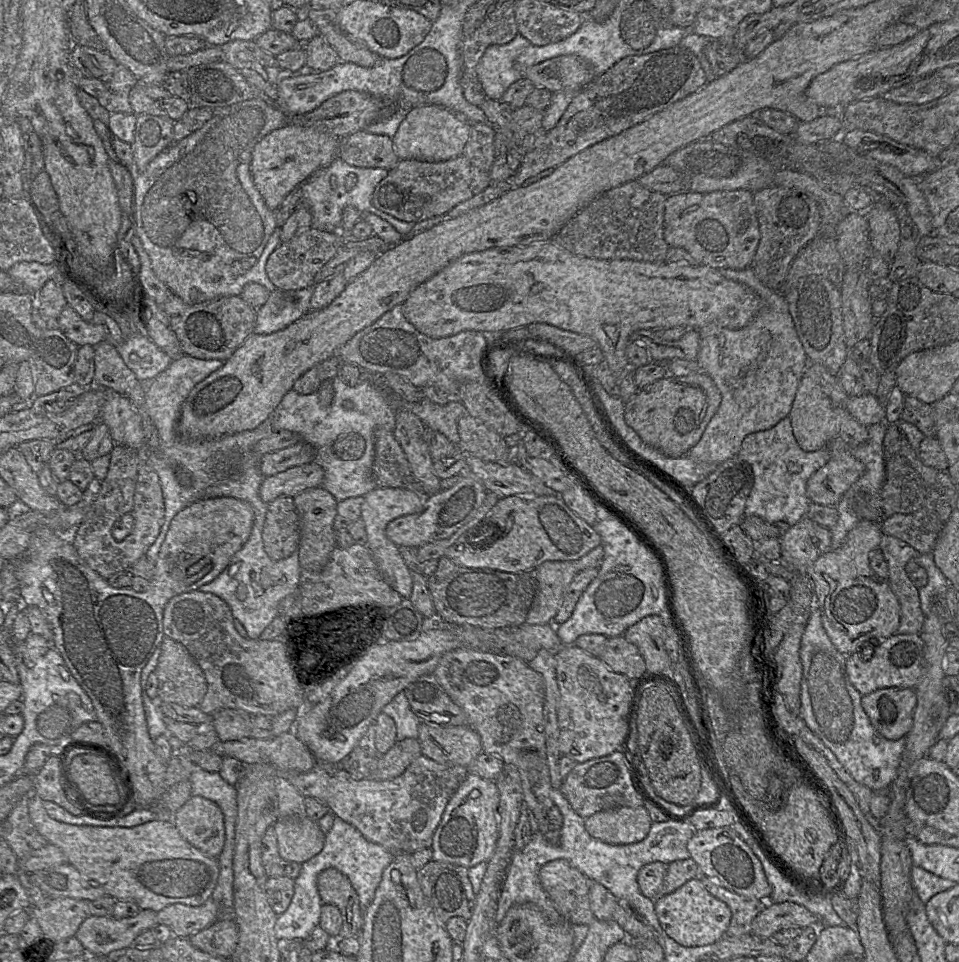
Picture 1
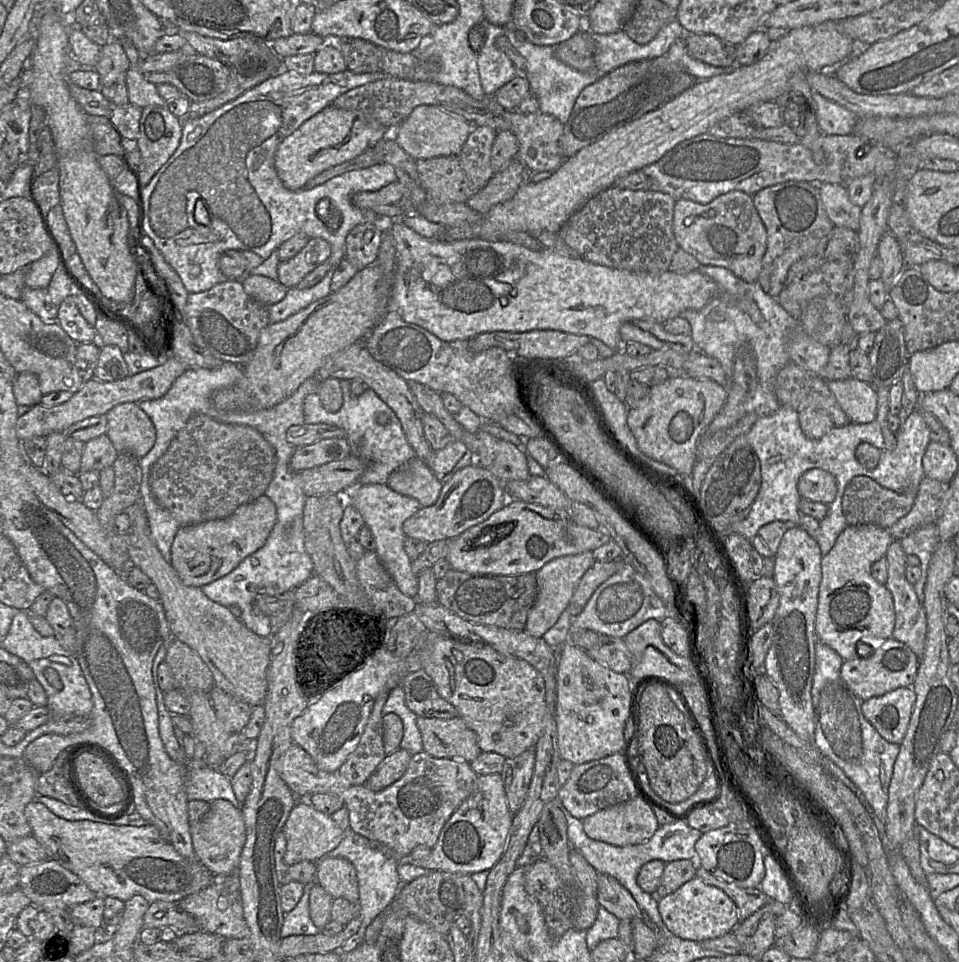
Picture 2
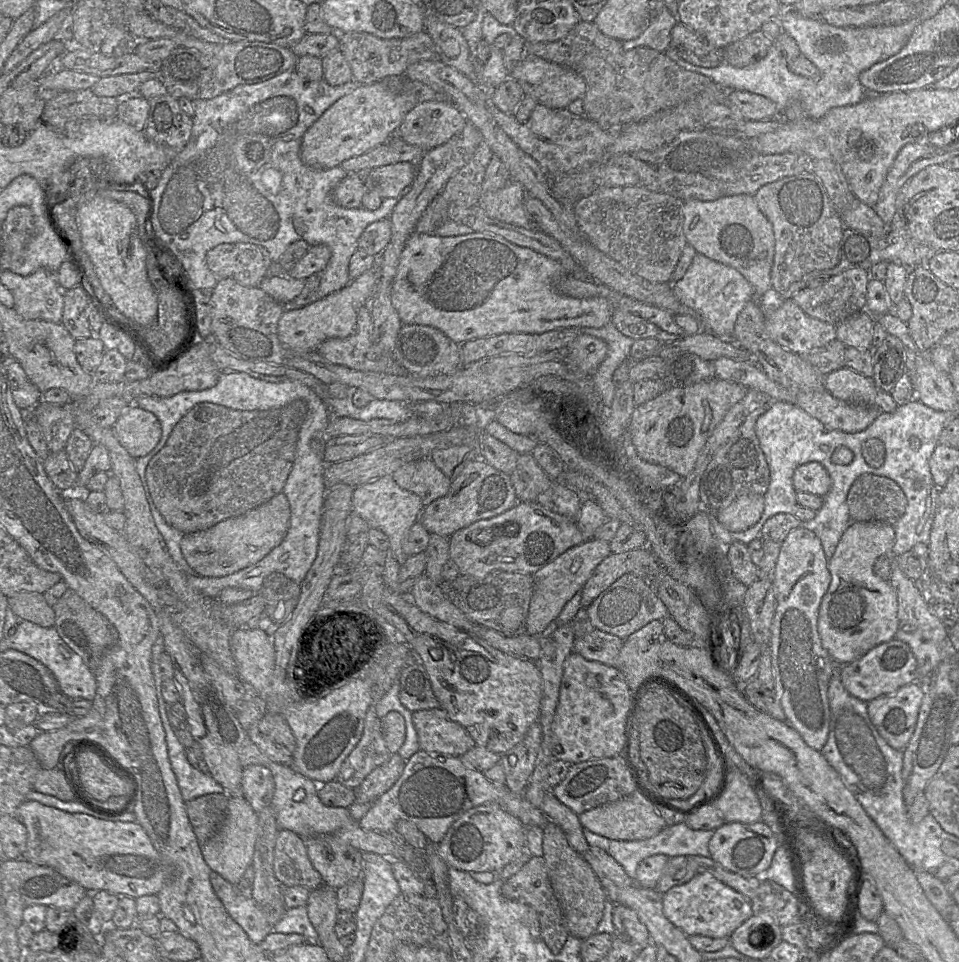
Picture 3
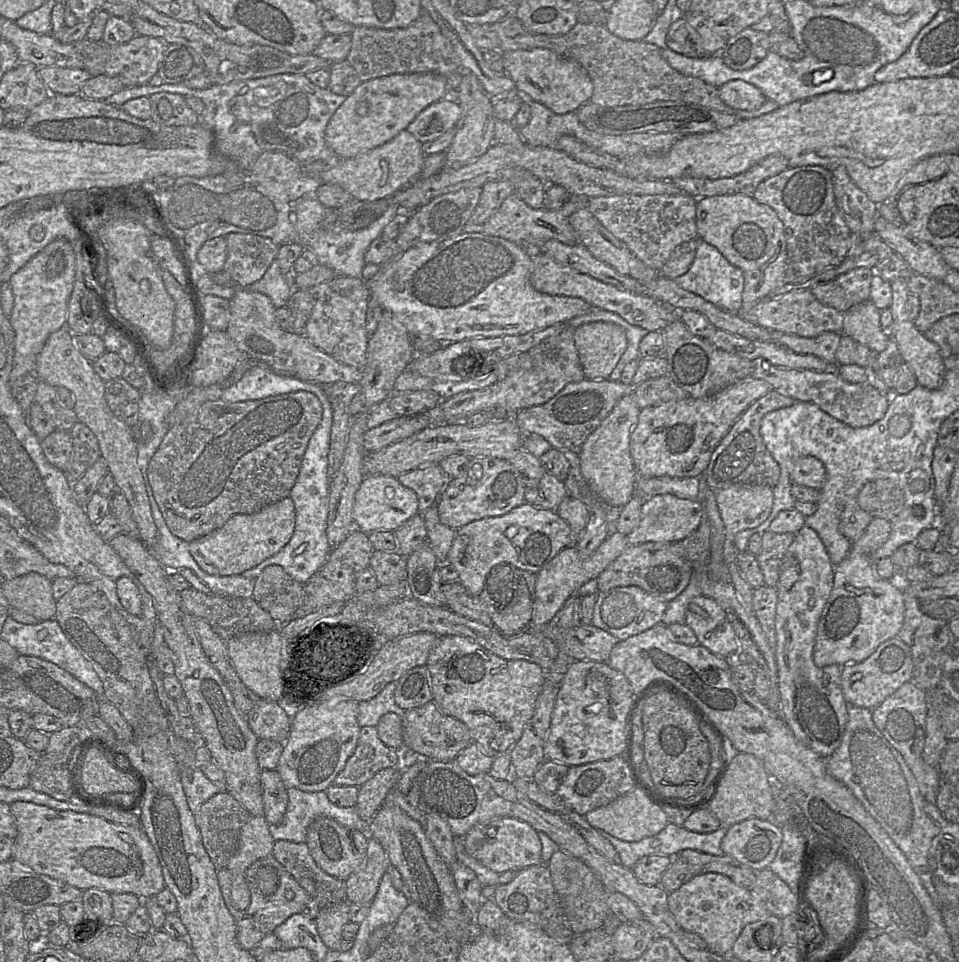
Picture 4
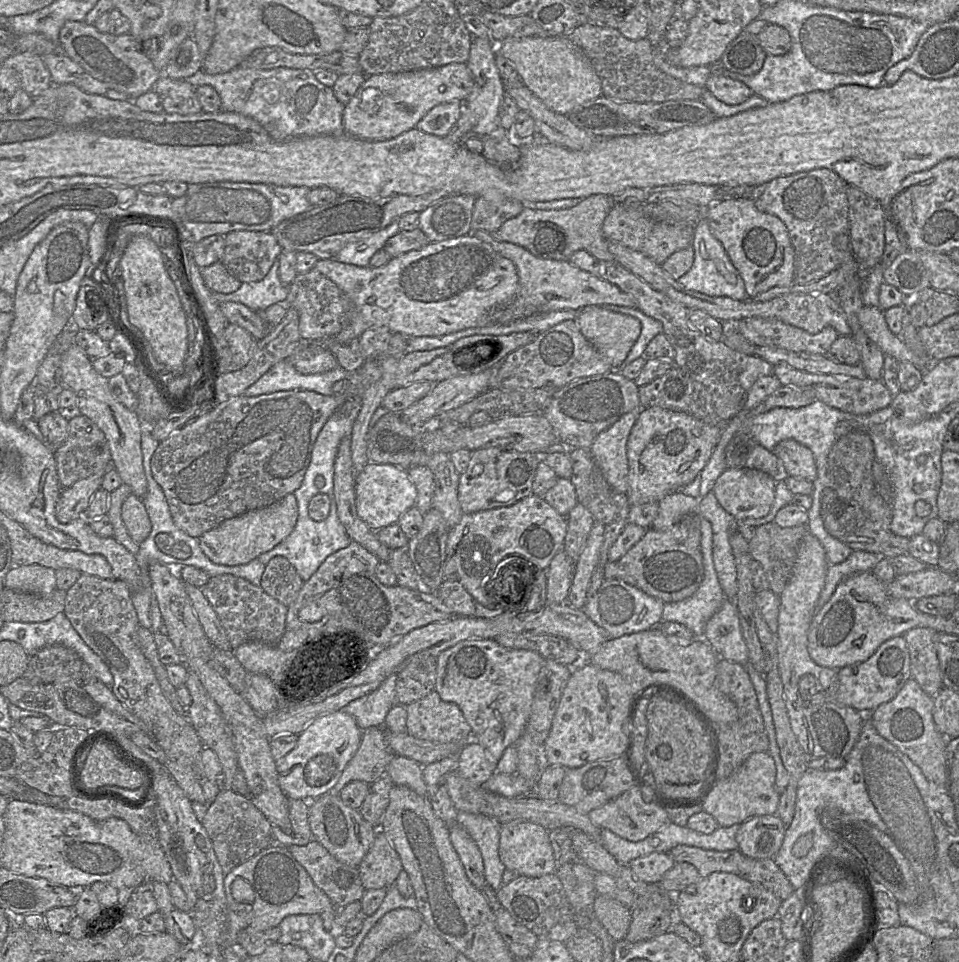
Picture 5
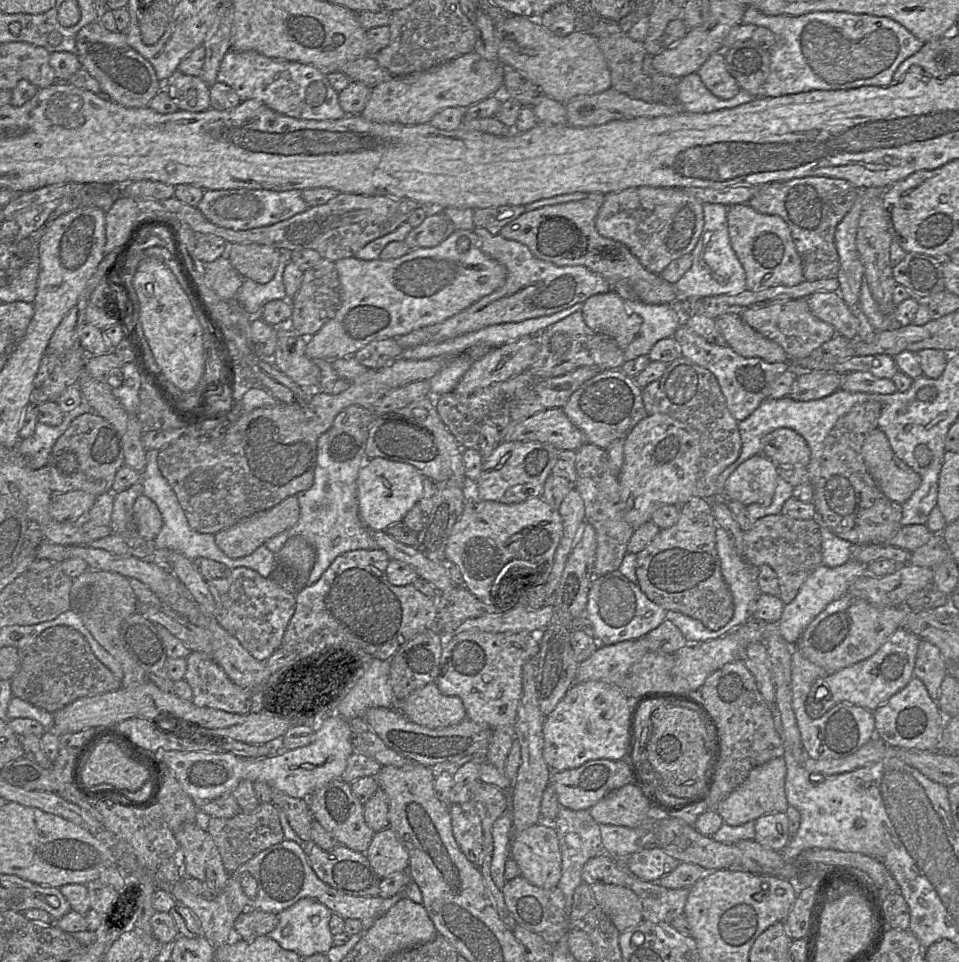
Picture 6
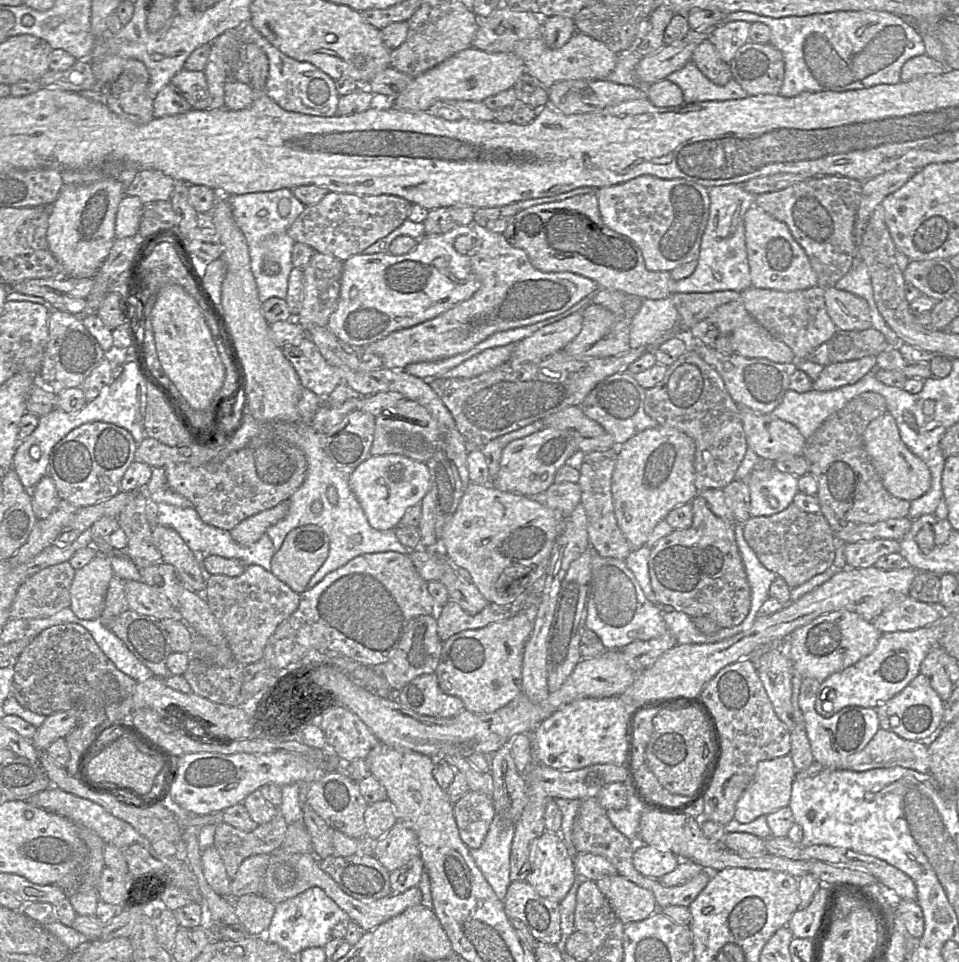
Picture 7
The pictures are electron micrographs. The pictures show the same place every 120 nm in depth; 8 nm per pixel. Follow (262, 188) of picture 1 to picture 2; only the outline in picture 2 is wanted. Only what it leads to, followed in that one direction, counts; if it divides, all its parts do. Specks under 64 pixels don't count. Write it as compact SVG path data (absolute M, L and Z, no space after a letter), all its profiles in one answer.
M332 105L306 120L284 138L275 154L277 175L289 190L300 190L308 181L333 166L353 159L383 139L387 127L370 123L358 111L339 109Z

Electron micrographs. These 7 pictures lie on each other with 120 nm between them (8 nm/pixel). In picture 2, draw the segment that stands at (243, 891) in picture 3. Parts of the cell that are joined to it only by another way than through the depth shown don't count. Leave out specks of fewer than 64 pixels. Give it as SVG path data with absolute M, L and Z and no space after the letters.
M214 875L213 881L208 887L183 898L177 904L180 909L195 918L201 931L211 932L225 939L249 939L250 929L244 918L240 882L237 875Z

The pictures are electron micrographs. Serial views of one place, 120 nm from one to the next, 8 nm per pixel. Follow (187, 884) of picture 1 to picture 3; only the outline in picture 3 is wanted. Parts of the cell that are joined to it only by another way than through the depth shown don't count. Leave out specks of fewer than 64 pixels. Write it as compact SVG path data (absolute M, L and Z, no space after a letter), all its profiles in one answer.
M26 800L18 807L17 817L27 830L26 848L21 858L54 869L88 892L105 890L117 896L140 898L157 895L167 881L167 865L138 822L112 821L83 813L69 813L33 800Z

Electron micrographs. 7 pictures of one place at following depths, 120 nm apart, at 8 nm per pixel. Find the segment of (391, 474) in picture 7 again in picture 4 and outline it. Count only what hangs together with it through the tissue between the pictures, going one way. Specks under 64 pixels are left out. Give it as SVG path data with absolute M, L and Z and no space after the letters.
M383 474L365 475L354 499L354 526L368 534L376 530L395 531L419 513L418 505L417 494L402 485L397 477Z

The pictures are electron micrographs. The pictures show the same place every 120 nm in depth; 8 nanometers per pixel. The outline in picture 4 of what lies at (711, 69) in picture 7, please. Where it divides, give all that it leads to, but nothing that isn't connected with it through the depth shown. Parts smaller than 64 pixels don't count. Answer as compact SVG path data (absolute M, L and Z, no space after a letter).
M742 80L729 81L718 91L720 99L732 110L755 110L767 100L760 89Z

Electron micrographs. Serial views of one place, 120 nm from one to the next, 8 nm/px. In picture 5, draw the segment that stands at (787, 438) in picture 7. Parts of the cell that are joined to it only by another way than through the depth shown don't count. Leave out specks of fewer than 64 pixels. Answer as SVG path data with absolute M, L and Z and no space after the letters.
M794 439L780 441L773 449L788 476L813 482L817 476L817 466L812 451Z

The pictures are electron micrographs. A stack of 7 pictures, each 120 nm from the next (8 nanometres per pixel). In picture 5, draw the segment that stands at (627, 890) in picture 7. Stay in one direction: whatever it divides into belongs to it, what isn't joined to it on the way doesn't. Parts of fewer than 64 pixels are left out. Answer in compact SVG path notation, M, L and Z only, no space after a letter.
M597 895L594 915L615 942L626 938L632 919L632 908L608 896Z

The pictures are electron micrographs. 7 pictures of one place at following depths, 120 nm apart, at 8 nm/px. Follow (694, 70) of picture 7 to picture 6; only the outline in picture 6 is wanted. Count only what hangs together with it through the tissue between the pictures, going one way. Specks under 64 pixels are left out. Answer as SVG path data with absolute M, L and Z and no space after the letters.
M698 72L682 77L676 86L676 102L680 104L684 112L709 113L721 109L731 109L753 99L751 94L742 89L731 99L719 99L706 88Z

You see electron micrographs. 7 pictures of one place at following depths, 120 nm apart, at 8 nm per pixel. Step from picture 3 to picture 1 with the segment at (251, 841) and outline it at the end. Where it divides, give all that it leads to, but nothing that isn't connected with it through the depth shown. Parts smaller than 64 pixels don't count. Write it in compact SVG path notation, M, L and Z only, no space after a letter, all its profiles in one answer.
M192 796L172 818L178 832L202 853L217 859L225 843L224 815L213 801Z

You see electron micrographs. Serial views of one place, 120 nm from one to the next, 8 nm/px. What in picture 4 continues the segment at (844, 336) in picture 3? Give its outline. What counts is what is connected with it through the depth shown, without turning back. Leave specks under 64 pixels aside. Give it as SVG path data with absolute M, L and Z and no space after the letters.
M867 300L844 313L842 335L849 336L875 354L885 350L893 341L887 338L880 323L881 311Z

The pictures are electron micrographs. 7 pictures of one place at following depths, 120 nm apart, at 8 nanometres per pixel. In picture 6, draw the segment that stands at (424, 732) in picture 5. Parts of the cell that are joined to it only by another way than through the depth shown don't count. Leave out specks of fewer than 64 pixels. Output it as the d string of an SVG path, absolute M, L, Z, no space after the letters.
M436 681L399 701L399 710L413 723L432 729L456 725L467 718L462 699L442 694Z

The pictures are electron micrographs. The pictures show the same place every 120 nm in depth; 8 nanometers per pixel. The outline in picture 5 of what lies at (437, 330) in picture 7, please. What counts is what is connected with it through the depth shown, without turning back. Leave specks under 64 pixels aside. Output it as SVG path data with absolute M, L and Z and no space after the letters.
M472 230L473 235L487 243L494 251L511 260L518 273L519 289L514 301L504 310L495 314L494 323L509 323L537 313L554 312L564 309L580 310L588 305L619 305L634 308L635 300L622 292L616 285L583 271L570 263L534 256L525 248L497 240L493 234L483 230Z

